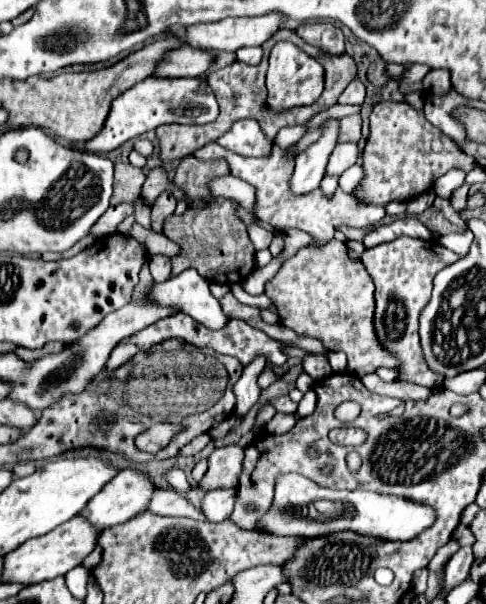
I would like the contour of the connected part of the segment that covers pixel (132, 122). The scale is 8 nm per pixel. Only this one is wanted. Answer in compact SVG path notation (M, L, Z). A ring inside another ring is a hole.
M147 77L113 99L111 111L105 119L103 129L85 143L73 143L75 151L85 153L107 153L121 147L125 141L141 137L147 131L157 129L165 123L211 123L219 115L219 107L213 91L205 79L161 79Z

